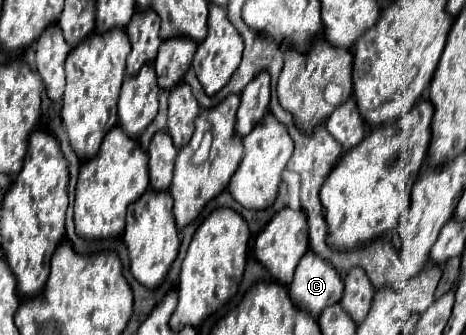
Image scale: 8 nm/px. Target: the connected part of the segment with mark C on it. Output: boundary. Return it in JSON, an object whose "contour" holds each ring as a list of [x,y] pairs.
{"contour":[[[307,251],[297,265],[295,279],[289,285],[289,295],[297,307],[305,307],[305,311],[317,319],[325,307],[341,301],[343,281],[329,261]]]}

